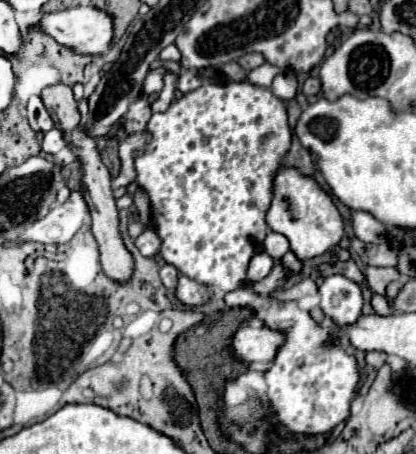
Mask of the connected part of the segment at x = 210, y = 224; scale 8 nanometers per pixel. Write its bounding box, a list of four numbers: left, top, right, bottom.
[135,83,291,293]

